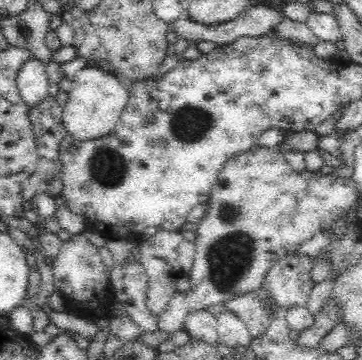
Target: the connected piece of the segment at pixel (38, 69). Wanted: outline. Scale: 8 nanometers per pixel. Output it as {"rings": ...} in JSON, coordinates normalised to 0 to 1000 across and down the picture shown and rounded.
{"rings":[[[97,161],[47,200],[44,233],[61,281],[80,303],[94,303],[135,269],[141,250],[130,186]]]}

